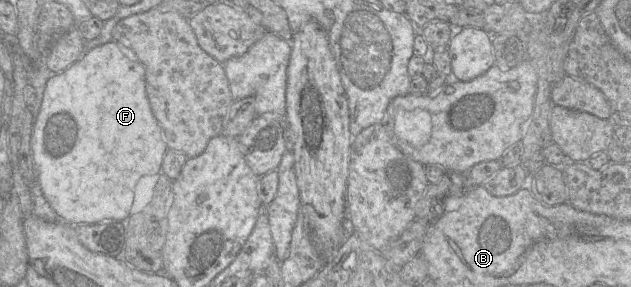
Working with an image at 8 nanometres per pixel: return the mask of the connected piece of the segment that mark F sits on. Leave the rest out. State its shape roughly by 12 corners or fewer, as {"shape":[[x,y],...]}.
{"shape":[[111,40],[50,77],[36,180],[60,221],[128,219],[168,152]]}

